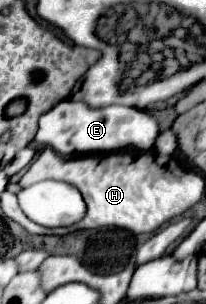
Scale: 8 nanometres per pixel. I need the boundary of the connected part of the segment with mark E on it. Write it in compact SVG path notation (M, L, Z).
M65 99L41 115L35 141L51 147L62 157L72 157L84 153L86 155L93 152L94 154L106 153L125 147L137 147L141 151L149 151L153 149L157 135L159 135L157 121L145 111L123 107L123 105L109 105L109 107L93 109L85 105L83 101Z

